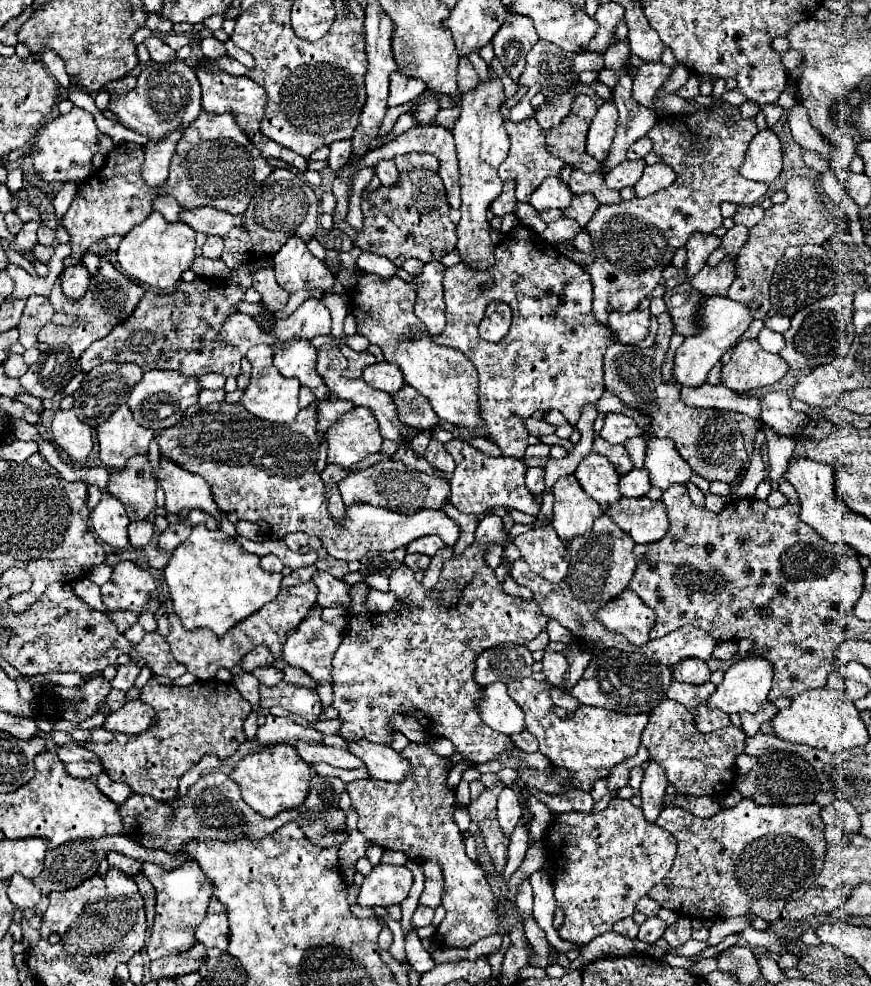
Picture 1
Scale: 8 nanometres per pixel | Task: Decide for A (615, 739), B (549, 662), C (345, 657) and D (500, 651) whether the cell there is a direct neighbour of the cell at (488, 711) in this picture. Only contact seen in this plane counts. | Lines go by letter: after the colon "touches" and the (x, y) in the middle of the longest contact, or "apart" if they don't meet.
A: touches (517, 704)
B: apart
C: touches (482, 718)
D: touches (494, 682)

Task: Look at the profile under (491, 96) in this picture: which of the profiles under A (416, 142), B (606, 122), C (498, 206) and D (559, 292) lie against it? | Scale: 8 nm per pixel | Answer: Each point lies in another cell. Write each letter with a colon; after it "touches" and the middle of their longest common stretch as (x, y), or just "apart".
A: touches (458, 168)
B: apart
C: touches (498, 196)
D: touches (481, 270)

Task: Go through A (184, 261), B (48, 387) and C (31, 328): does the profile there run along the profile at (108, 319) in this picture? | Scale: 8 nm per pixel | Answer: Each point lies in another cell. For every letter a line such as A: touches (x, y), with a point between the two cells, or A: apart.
A: touches (130, 277)
B: touches (68, 349)
C: touches (41, 329)

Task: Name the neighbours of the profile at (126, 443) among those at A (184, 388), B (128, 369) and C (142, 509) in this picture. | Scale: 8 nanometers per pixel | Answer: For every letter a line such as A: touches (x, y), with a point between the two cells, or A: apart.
A: touches (135, 419)
B: touches (110, 414)
C: touches (126, 461)

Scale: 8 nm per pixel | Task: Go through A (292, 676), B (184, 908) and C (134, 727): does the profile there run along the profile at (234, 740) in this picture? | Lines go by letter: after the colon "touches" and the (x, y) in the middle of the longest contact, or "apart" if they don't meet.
A: apart
B: apart
C: touches (136, 734)

